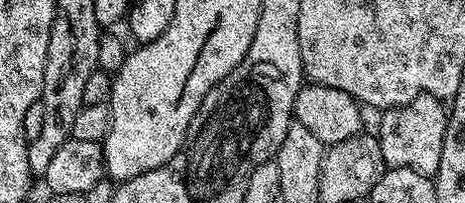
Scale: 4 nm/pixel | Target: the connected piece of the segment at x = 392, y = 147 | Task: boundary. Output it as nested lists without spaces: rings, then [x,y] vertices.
[[[416,96],[398,108],[380,113],[381,125],[375,129],[383,158],[390,168],[410,168],[430,178],[439,170],[439,154],[443,154],[443,134],[447,130],[446,105],[438,96]]]

